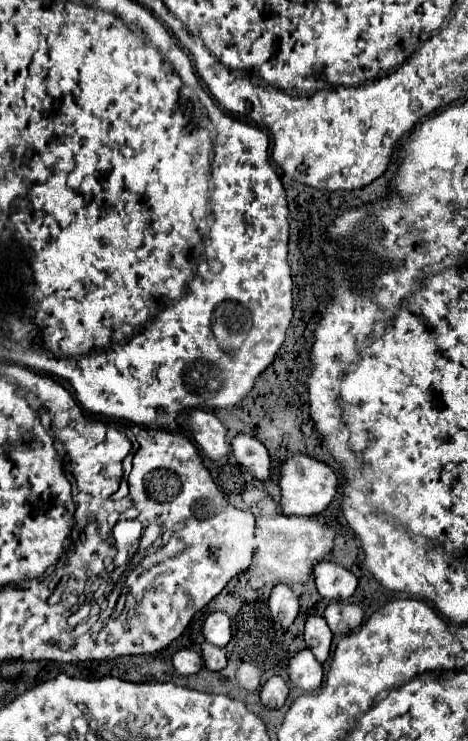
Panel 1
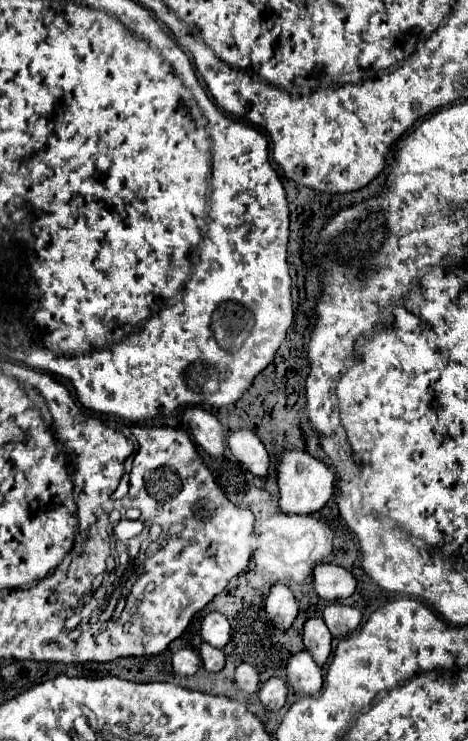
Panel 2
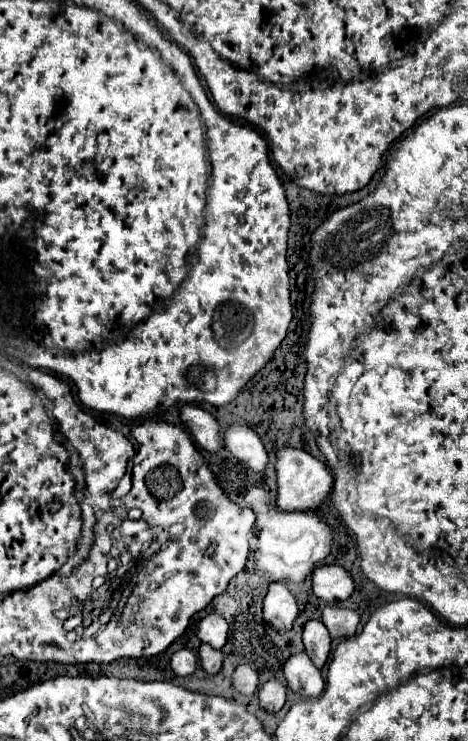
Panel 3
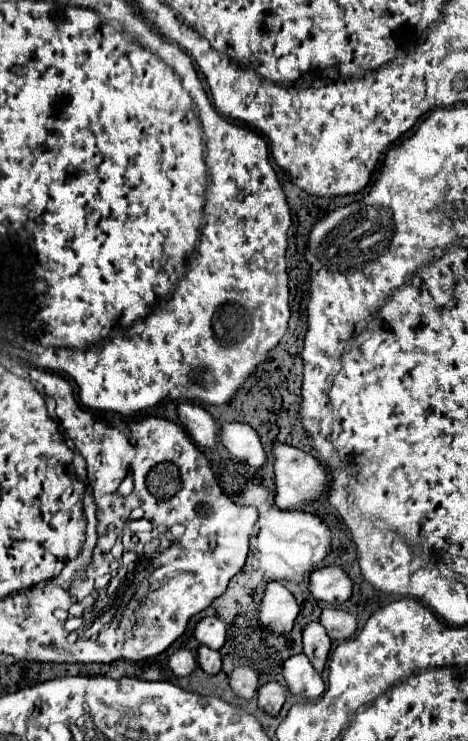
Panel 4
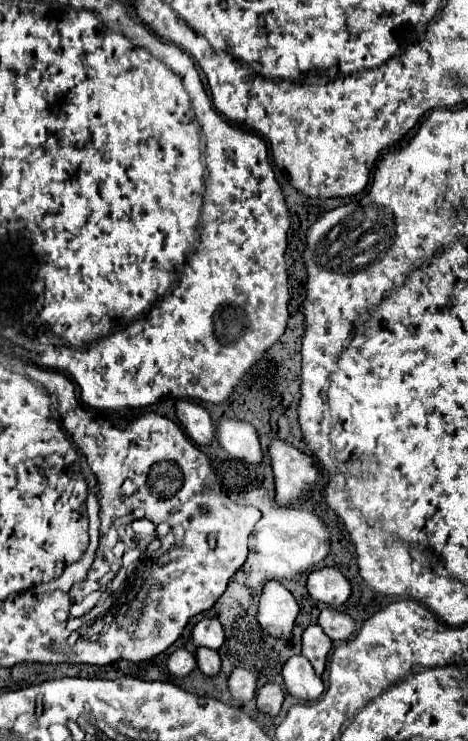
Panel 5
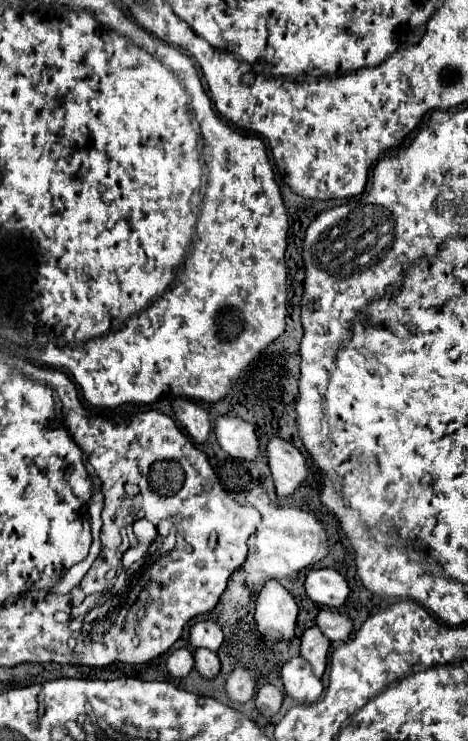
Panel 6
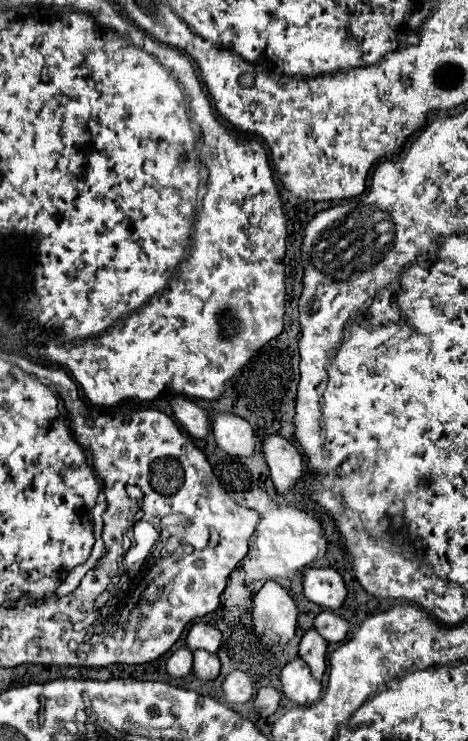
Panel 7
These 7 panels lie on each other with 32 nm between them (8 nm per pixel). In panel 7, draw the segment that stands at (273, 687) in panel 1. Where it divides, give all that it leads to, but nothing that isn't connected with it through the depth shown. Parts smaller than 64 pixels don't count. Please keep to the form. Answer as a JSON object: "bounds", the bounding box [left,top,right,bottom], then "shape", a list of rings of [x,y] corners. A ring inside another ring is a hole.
{"bounds":[254,686,280,716],"shape":[[[264,686],[258,690],[256,694],[256,700],[254,700],[254,708],[258,714],[262,716],[272,716],[278,706],[280,706],[280,692],[276,688],[270,688],[270,686]]]}

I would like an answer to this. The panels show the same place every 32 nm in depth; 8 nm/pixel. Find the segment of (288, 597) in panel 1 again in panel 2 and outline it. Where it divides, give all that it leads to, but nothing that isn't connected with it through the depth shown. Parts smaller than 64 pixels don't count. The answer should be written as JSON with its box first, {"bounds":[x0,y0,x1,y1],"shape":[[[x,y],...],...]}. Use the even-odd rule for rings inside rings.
{"bounds":[266,584,298,628],"shape":[[[274,584],[266,598],[266,612],[274,624],[282,628],[290,628],[298,614],[298,602],[292,590],[284,584]]]}

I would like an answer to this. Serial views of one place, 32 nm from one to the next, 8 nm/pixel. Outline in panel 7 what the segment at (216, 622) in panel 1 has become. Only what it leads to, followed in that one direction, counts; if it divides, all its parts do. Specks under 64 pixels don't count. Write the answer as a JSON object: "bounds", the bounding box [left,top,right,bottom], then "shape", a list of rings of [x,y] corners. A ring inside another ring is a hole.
{"bounds":[186,622,222,652],"shape":[[[198,622],[190,628],[186,644],[190,650],[208,650],[208,652],[216,652],[220,648],[222,642],[222,632],[214,626],[214,624],[206,624],[206,622]]]}

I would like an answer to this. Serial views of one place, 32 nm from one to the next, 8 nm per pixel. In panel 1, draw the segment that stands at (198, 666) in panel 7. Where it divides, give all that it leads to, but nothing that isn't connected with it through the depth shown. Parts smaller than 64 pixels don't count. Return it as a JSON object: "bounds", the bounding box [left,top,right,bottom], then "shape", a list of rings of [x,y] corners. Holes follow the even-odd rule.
{"bounds":[202,644,226,670],"shape":[[[202,644],[202,658],[208,670],[222,670],[226,666],[226,650],[214,644]]]}

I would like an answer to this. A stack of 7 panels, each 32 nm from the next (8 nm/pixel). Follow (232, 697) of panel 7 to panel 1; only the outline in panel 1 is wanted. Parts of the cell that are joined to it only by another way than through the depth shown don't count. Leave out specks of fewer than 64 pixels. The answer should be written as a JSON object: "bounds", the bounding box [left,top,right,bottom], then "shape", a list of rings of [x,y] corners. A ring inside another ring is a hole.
{"bounds":[236,664,260,690],"shape":[[[242,664],[236,674],[238,682],[246,690],[256,690],[260,686],[260,668],[254,664]]]}

